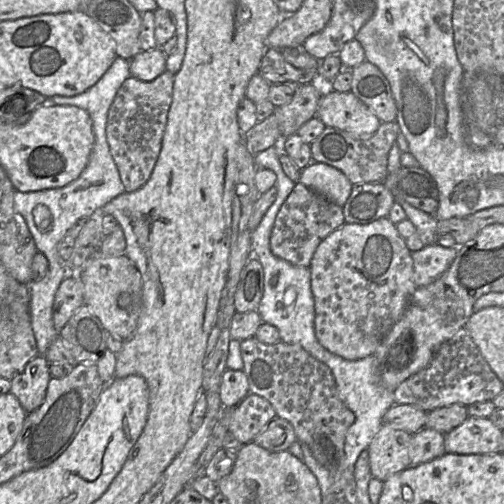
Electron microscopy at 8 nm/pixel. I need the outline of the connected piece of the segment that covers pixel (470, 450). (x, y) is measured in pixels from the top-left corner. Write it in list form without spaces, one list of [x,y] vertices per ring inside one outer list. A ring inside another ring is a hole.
[[[468,416],[467,419],[444,434],[446,453],[491,454],[501,452],[502,430],[489,418]]]

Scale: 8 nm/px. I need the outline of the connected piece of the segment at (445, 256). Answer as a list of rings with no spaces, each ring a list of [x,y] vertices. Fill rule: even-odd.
[[[437,243],[411,252],[416,288],[427,286],[439,278],[452,264],[456,254],[457,247],[444,247]]]

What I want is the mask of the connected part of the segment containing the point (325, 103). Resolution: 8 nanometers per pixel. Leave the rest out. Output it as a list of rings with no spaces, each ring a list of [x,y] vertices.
[[[324,88],[318,102],[316,117],[326,127],[343,130],[353,137],[370,138],[381,121],[351,91],[337,92]]]

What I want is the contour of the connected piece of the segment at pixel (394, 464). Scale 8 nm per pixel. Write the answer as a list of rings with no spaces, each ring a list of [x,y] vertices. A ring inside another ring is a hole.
[[[383,424],[367,448],[372,477],[384,482],[409,467],[411,439],[412,434]]]

